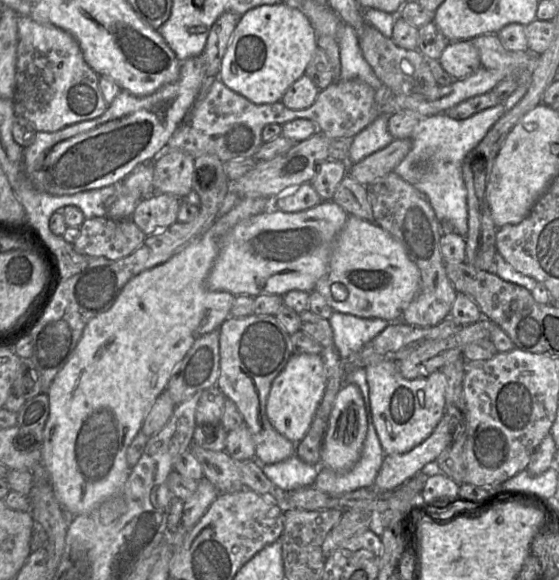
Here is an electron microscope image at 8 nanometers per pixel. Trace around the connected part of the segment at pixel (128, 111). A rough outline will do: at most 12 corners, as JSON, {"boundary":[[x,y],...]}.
{"boundary":[[203,56],[149,96],[23,148],[58,196],[120,185],[153,162],[195,104]]}

